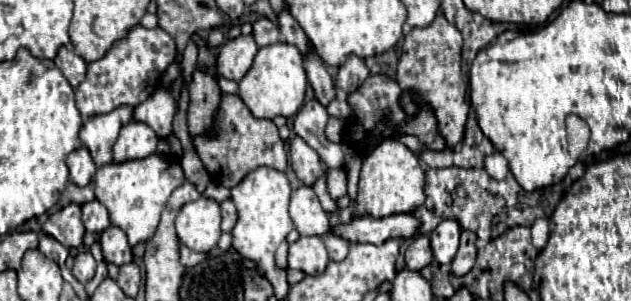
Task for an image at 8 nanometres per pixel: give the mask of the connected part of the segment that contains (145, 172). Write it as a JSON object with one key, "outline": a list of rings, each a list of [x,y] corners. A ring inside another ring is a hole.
{"outline":[[[152,154],[140,160],[110,162],[100,166],[96,170],[94,192],[96,200],[108,208],[110,222],[126,232],[130,246],[136,246],[138,242],[148,242],[152,238],[170,194],[184,182],[186,178],[176,158]]]}

